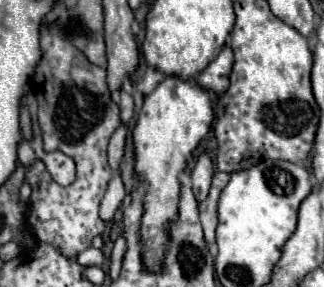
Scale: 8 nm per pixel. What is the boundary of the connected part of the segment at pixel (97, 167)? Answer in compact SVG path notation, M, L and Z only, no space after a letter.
M42 27L42 61L50 63L42 85L36 89L38 99L38 125L46 151L62 151L76 163L76 181L70 187L60 187L50 179L42 161L28 165L26 179L32 195L26 209L26 227L42 241L58 247L62 255L74 259L80 251L92 245L96 235L106 233L106 225L98 217L100 199L108 189L108 141L120 123L120 107L112 101L106 85L106 69L92 65L74 45L62 39L52 27Z

